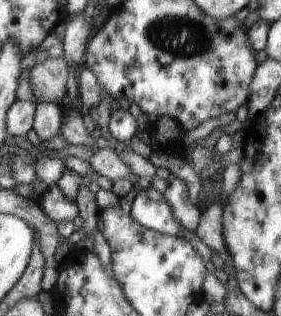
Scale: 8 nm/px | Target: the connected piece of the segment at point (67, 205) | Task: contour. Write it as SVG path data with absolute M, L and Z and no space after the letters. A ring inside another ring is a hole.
M52 183L40 195L37 200L37 205L53 220L72 222L78 215L76 200L68 200L60 186L57 183Z

